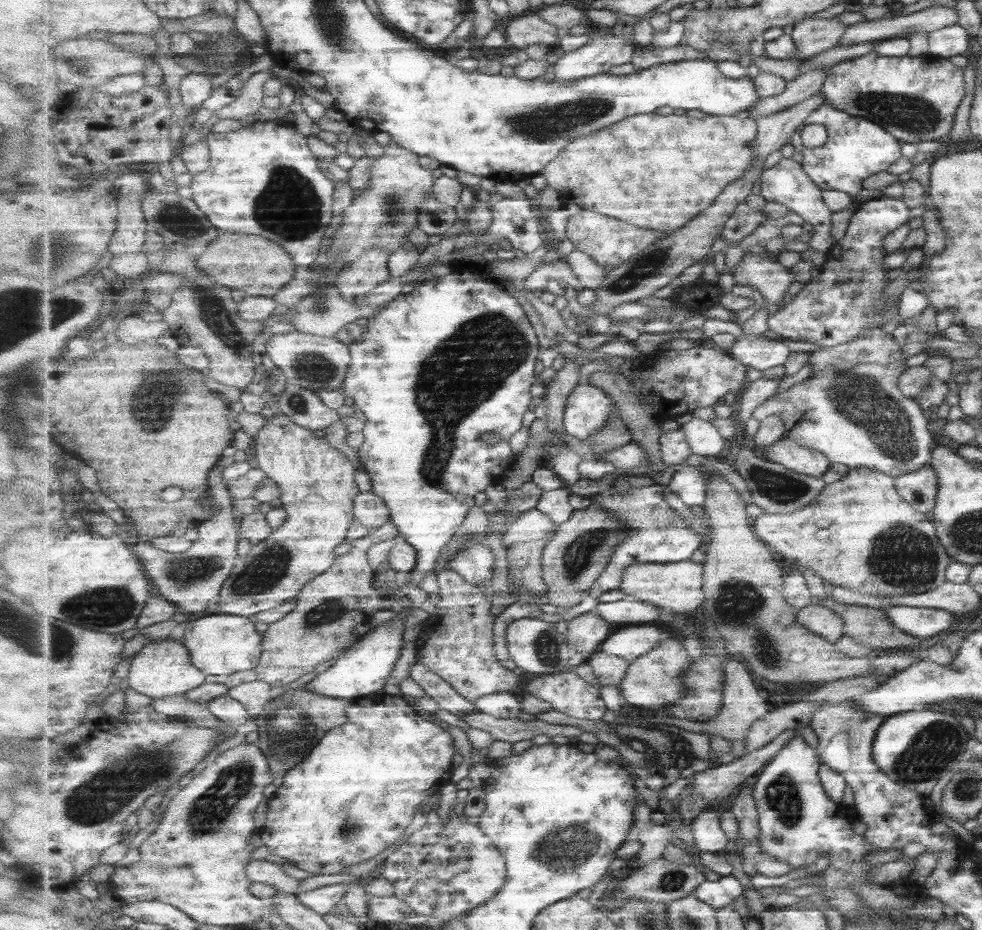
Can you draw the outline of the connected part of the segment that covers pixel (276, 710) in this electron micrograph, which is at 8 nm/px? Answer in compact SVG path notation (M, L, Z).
M304 686L272 698L256 715L255 723L259 734L257 744L270 763L270 771L274 774L277 789L292 768L305 762L327 732L347 722L346 710L350 705L348 702L349 700L337 700L330 696L315 694Z

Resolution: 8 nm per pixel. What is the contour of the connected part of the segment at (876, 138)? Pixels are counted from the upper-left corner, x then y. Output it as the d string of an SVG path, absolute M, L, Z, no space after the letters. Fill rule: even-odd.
M823 104L817 108L805 124L799 127L790 138L795 150L802 153L802 167L815 181L821 190L840 190L857 196L863 190L863 181L868 176L885 172L895 162L902 158L903 142L898 137L887 132L886 128L860 117L851 116L843 110L833 108L831 104ZM809 124L823 124L829 131L827 144L819 148L805 148L801 142L801 131Z

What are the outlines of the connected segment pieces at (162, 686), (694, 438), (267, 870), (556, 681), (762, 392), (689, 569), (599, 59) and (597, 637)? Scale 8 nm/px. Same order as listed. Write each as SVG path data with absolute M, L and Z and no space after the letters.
M178 639L152 641L131 658L128 686L151 699L185 695L205 682L206 672L193 663L190 650Z
M692 418L681 428L685 431L687 444L693 455L711 456L717 459L717 455L723 452L726 438L721 436L719 428L715 424L711 424L711 421Z
M264 859L252 860L247 863L246 877L251 882L261 882L275 890L282 890L297 895L299 890L299 879L292 878L283 871L283 867Z
M575 670L537 676L527 684L527 691L529 692L527 694L532 694L545 702L549 702L553 712L563 712L567 716L581 720L601 720L608 709L602 699L601 688L597 689L591 686L585 678L578 676Z
M763 378L749 382L740 394L740 403L735 407L733 419L745 423L752 418L753 411L778 392L782 379Z
M689 559L678 563L635 563L625 568L622 579L619 591L625 594L625 598L634 598L636 601L678 614L695 612L707 600L707 594L703 589L703 561L697 563Z
M612 36L591 40L589 45L565 53L553 66L554 80L569 84L582 78L607 73L608 68L631 62L635 54L632 38Z
M589 612L569 621L566 640L574 652L587 659L600 650L614 629L601 615Z

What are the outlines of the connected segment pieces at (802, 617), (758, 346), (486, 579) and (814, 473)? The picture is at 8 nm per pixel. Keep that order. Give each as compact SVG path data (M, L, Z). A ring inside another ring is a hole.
M811 604L798 612L799 624L807 630L836 643L844 636L842 618L826 606Z
M743 333L736 337L728 353L753 370L767 371L784 365L792 352L783 340Z
M468 540L464 548L448 562L444 570L451 569L458 572L467 582L488 587L495 570L495 556L493 550L479 542Z
M785 438L778 440L769 449L765 449L762 457L812 478L822 478L832 464L825 455Z

